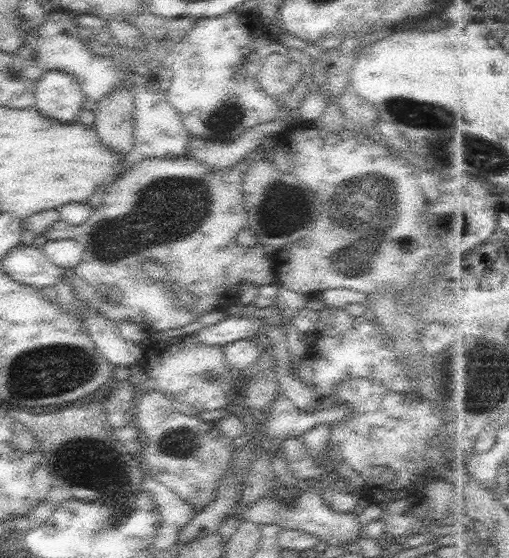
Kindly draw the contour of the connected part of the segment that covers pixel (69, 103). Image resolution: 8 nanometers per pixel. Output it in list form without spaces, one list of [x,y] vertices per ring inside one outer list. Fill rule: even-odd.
[[[44,70],[34,92],[34,101],[33,107],[39,115],[59,123],[71,123],[79,119],[85,99],[79,83],[69,73]]]

